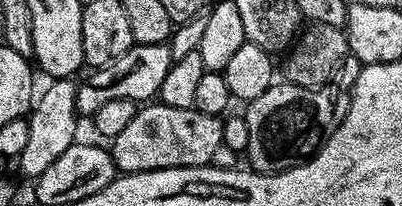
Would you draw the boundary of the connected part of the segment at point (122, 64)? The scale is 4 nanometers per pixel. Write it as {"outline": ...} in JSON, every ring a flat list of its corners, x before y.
{"outline":[[134,44,122,58,116,58,109,66,102,66,86,73,77,87,77,113,91,116,107,100,116,98,132,98,138,104,148,103,156,99,161,92,163,79,173,63,172,52,166,44]]}

